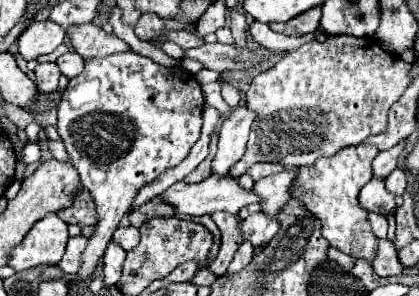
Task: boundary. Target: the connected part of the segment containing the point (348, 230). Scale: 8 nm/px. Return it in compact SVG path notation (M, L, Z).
M356 145L356 147L344 147L340 153L332 155L332 157L324 157L320 161L316 161L316 165L310 167L302 167L298 169L300 177L296 177L296 185L292 185L292 197L298 199L300 203L304 203L322 223L322 237L336 249L340 249L342 253L350 255L352 259L364 259L372 265L372 259L376 255L376 247L378 247L378 239L374 237L370 225L368 225L368 211L360 207L358 203L358 193L360 189L372 179L372 161L378 155L378 149L374 145Z

